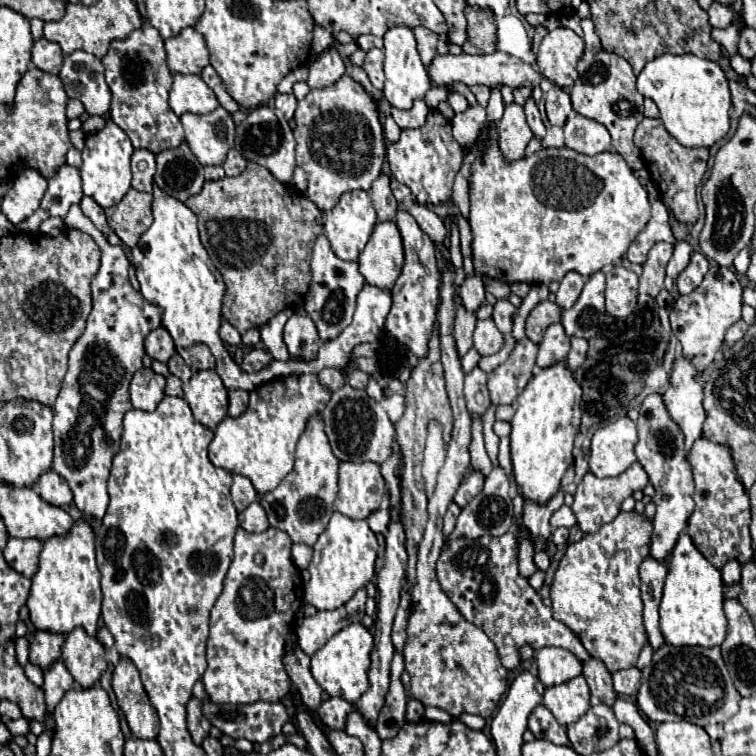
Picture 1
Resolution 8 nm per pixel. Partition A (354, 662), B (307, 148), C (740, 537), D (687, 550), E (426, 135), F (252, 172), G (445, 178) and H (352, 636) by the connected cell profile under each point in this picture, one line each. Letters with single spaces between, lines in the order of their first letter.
A H
B
C
D
E G
F

